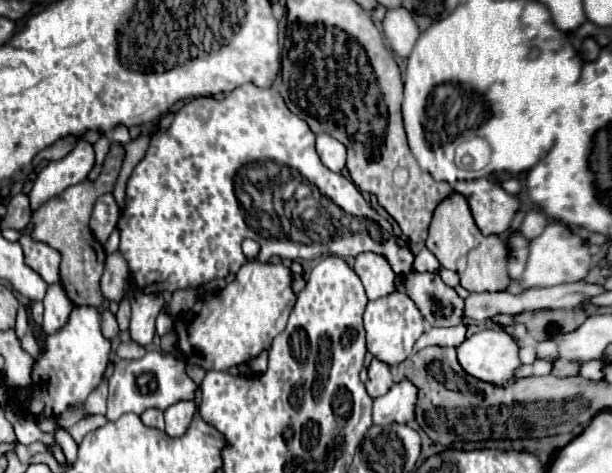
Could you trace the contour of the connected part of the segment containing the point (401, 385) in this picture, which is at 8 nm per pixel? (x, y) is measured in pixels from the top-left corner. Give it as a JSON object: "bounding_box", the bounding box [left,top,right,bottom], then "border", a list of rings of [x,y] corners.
{"bounding_box":[373,380,419,422],"border":[[[411,380],[395,382],[387,394],[373,400],[373,422],[411,422],[415,420],[415,408],[419,402],[419,388]]]}

